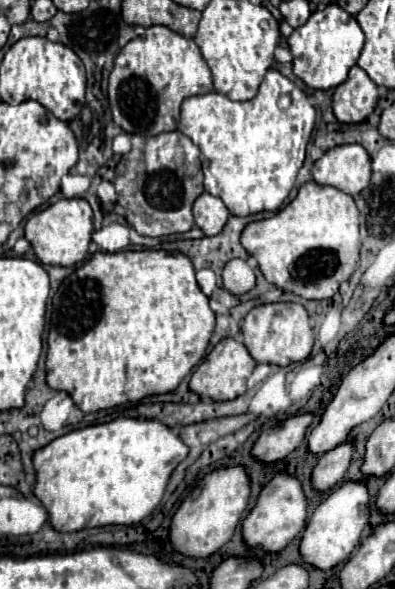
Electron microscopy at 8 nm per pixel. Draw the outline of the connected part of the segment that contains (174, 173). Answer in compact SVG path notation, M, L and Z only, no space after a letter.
M182 132L132 136L132 148L120 158L112 180L126 222L140 236L168 236L194 228L192 204L204 192L200 150Z

